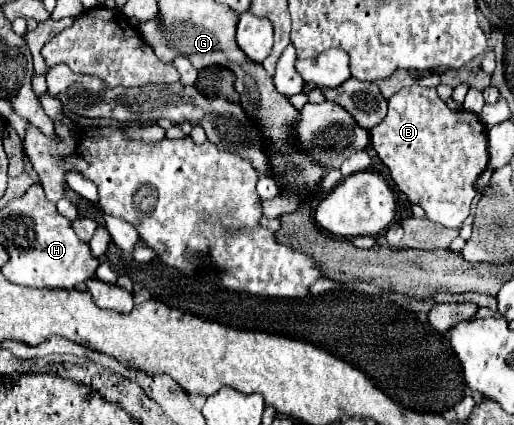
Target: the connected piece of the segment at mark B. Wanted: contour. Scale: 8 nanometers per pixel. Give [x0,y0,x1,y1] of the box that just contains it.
[368,84,488,228]

